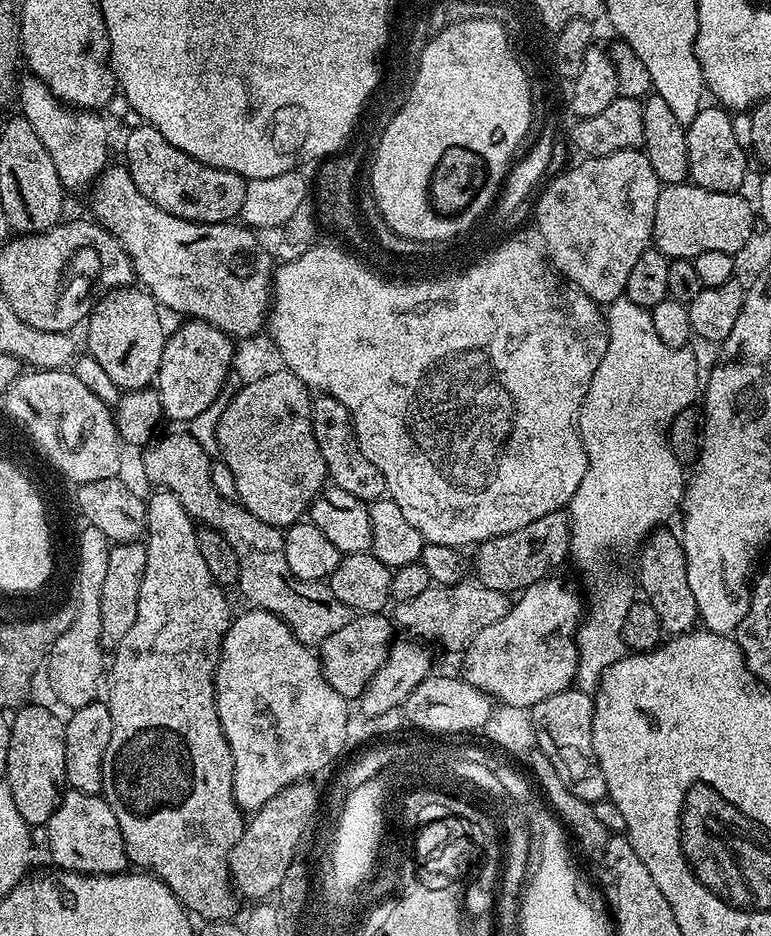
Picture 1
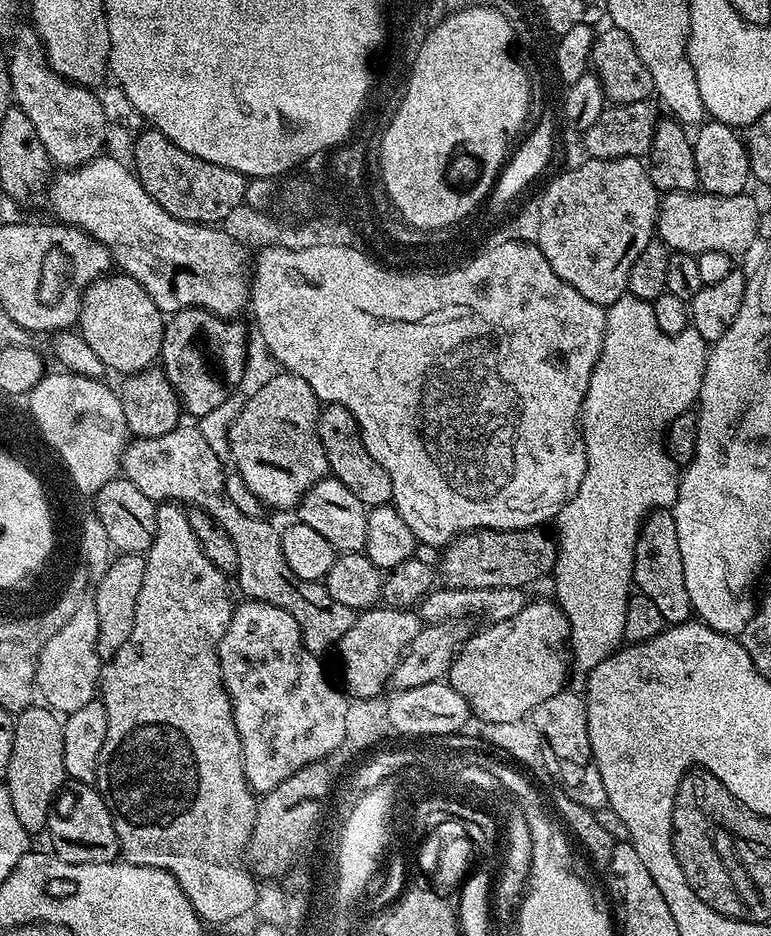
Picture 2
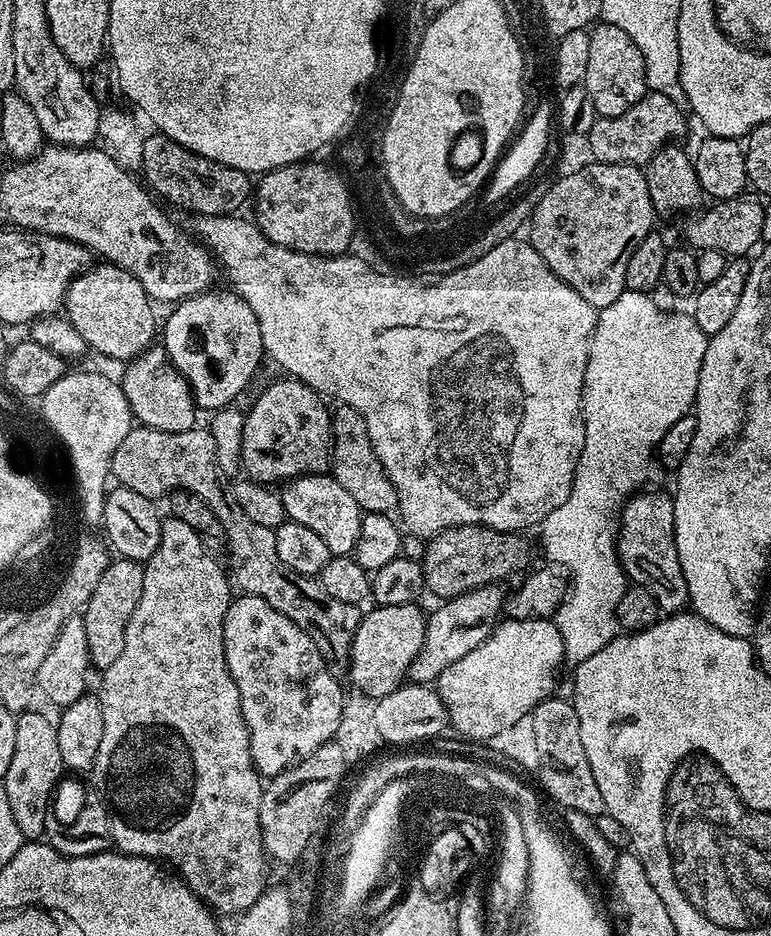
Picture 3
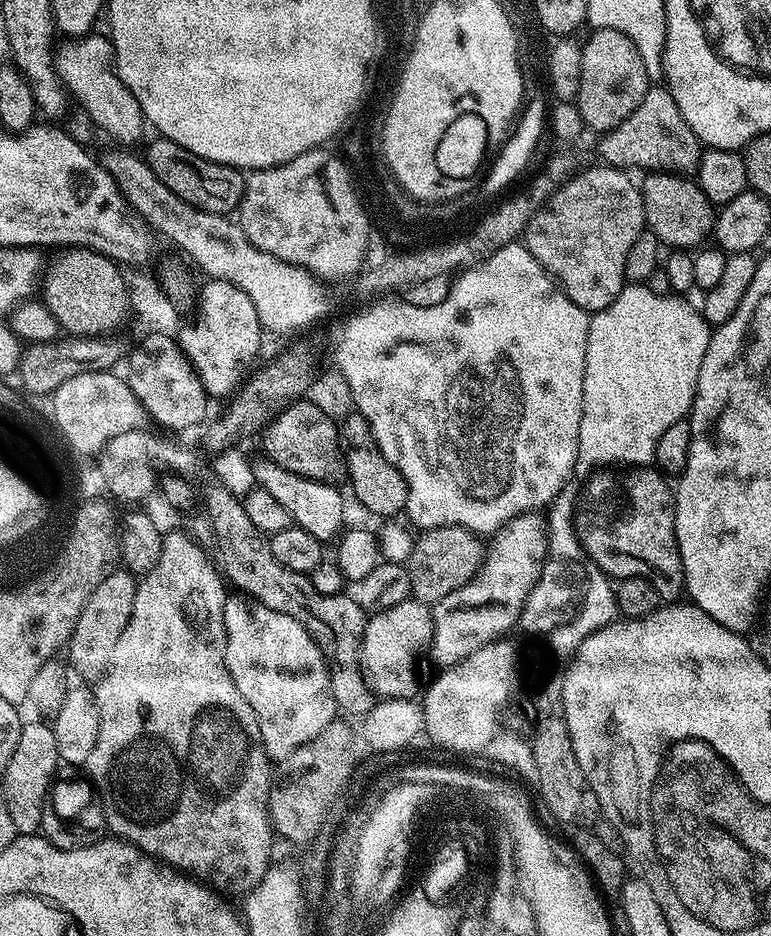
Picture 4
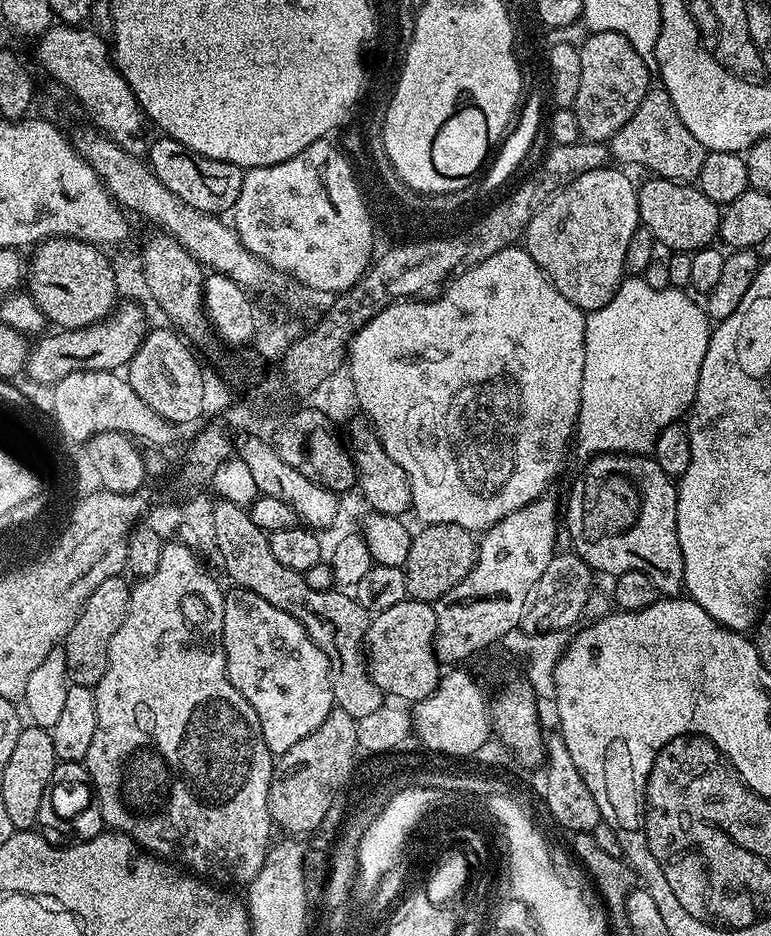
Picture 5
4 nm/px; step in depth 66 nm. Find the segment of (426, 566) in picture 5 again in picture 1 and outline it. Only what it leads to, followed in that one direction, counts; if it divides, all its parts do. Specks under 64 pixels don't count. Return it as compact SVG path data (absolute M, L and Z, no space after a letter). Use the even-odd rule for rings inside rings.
M567 511L551 512L542 514L542 518L534 518L534 522L522 526L522 530L481 540L475 549L476 557L471 557L470 568L472 572L476 571L475 579L483 588L519 594L539 580L549 579L555 573L552 571L569 559L571 547L572 521L568 519Z

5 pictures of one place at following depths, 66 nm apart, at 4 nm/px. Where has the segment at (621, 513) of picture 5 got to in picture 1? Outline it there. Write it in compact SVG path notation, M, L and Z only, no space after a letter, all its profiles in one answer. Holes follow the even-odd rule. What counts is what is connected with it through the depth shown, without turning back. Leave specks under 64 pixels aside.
M656 530L643 541L639 549L640 556L640 584L644 587L643 595L658 610L662 618L662 626L669 637L681 636L684 632L693 631L698 624L698 606L694 602L694 593L686 582L686 554L681 537L665 530Z

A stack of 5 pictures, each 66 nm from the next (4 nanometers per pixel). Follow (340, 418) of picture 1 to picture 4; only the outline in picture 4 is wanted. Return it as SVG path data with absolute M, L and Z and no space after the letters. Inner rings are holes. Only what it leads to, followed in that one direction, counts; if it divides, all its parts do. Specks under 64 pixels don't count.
M355 410L349 411L350 414L338 424L340 433L340 447L344 454L344 470L346 480L352 483L352 492L356 495L356 500L368 512L373 512L376 516L390 516L386 518L396 518L396 515L403 513L406 509L406 498L408 497L408 487L406 482L396 467L384 457L382 450L378 446L378 442L374 438L374 434L370 430L370 426L366 422L366 418L360 412Z

